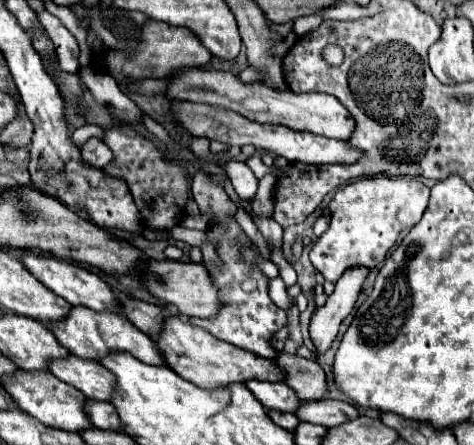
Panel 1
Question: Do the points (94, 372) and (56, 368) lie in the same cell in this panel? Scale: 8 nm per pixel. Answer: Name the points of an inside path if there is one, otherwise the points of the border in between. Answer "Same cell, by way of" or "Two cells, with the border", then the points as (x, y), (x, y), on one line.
Same cell, by way of (81, 380)

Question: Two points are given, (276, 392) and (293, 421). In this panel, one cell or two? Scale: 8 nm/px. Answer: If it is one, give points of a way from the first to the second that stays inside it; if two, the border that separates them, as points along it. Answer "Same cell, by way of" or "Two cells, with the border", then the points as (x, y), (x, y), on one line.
Two cells, with the border (268, 410), (284, 411), (285, 413), (296, 413)

